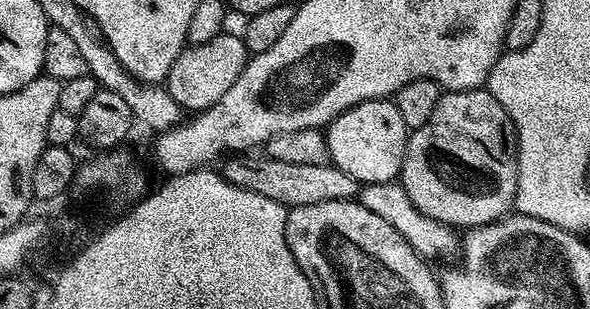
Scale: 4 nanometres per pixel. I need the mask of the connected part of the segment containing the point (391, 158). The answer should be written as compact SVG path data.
M391 98L361 102L345 110L325 128L330 163L345 170L360 185L389 184L402 173L408 135L401 110L397 110Z

